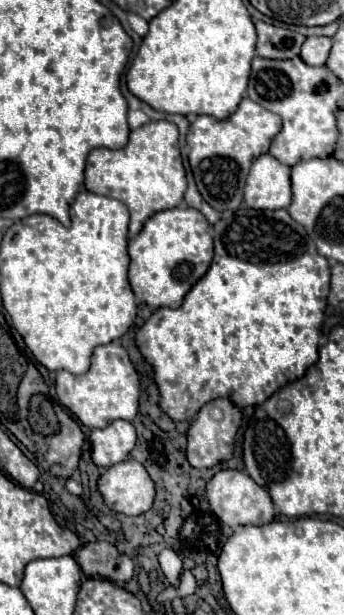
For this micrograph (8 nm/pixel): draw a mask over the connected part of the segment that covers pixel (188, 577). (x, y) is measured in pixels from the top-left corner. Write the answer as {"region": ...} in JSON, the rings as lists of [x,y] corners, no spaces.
{"region":[[[183,570],[181,588],[177,590],[177,594],[179,596],[189,596],[189,594],[193,594],[193,590],[195,590],[195,576],[193,576],[191,570]]]}

